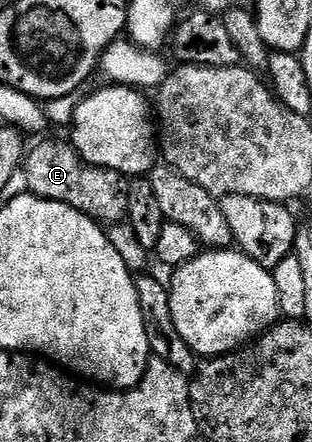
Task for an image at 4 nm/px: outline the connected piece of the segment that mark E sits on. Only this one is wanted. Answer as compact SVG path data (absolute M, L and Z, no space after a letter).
M69 141L42 142L29 147L24 169L29 193L37 198L71 206L99 224L121 223L128 212L128 178L106 167L93 166L78 154Z

